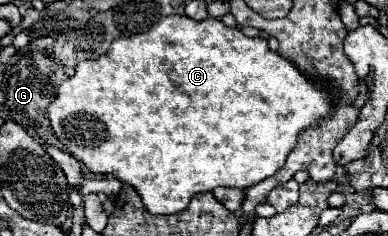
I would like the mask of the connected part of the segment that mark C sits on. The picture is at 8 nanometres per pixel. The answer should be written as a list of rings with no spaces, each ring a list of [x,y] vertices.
[[[165,16],[147,32],[123,36],[111,42],[109,52],[99,56],[97,60],[83,60],[77,64],[75,74],[61,82],[55,100],[47,106],[47,116],[53,126],[55,136],[65,146],[69,154],[81,160],[89,172],[93,174],[111,174],[123,184],[135,188],[141,196],[143,206],[153,216],[167,216],[185,210],[189,200],[199,192],[211,192],[217,186],[223,188],[241,188],[247,190],[249,186],[273,176],[285,164],[287,154],[293,150],[297,136],[301,130],[313,126],[323,116],[331,114],[331,96],[325,84],[315,82],[301,74],[293,62],[285,60],[277,52],[267,48],[267,40],[263,38],[247,38],[239,28],[225,28],[217,18],[205,18],[201,22],[193,22],[187,16]]]

